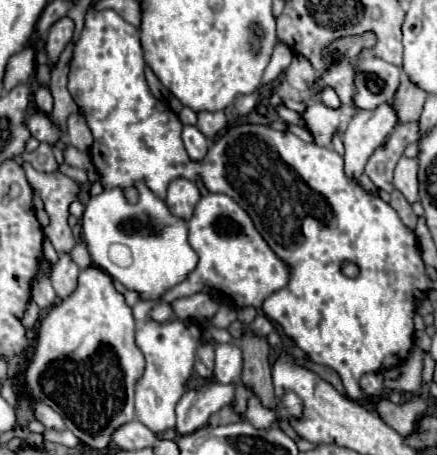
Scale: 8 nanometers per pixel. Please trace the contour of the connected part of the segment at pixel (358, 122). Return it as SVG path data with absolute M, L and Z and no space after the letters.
M393 100L375 110L357 110L349 128L343 134L345 144L345 174L359 178L369 156L385 142L397 124L397 110Z

